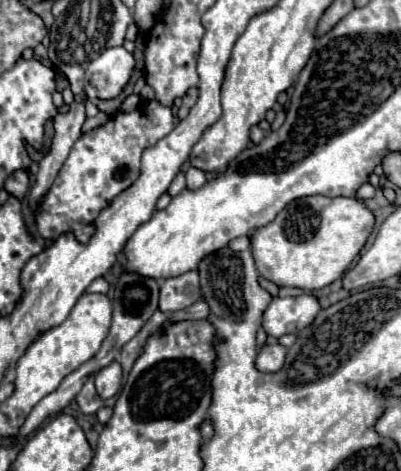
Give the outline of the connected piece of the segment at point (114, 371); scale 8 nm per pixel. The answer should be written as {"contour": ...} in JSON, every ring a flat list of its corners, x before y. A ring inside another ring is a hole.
{"contour":[[111,362,111,366,97,372,95,386,97,386,97,392,103,400,115,396,121,388,121,366,119,366,119,362]]}

